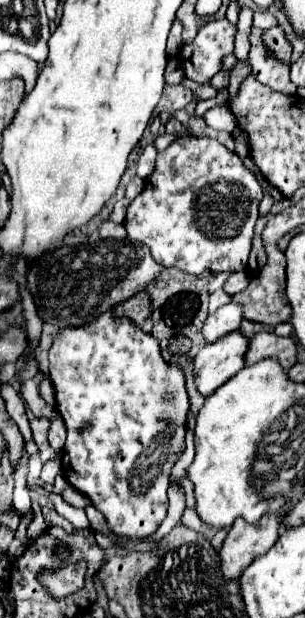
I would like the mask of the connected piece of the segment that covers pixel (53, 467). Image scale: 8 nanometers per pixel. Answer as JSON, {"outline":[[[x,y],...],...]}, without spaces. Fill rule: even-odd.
{"outline":[[[46,461],[44,467],[42,467],[42,475],[40,475],[40,479],[42,479],[44,483],[52,485],[52,483],[54,483],[54,477],[58,475],[58,471],[60,471],[58,461]]]}

